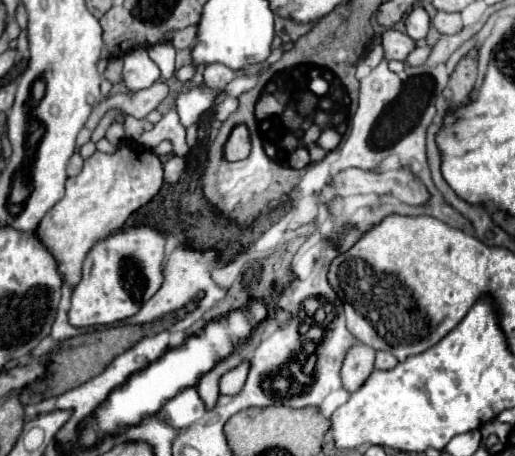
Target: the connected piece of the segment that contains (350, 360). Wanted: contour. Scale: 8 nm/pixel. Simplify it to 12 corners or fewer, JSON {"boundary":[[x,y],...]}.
{"boundary":[[354,345],[342,365],[344,389],[352,393],[374,371],[376,351]]}

